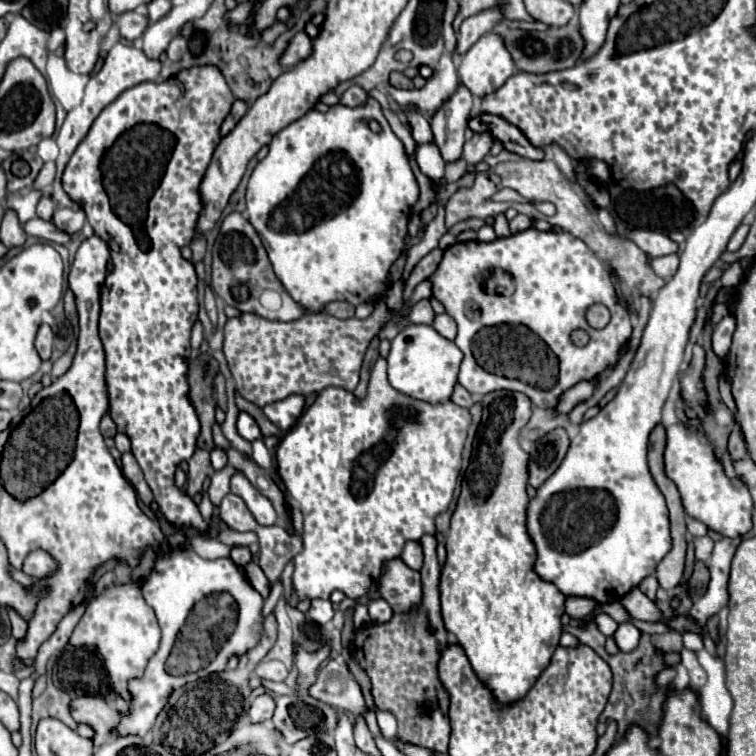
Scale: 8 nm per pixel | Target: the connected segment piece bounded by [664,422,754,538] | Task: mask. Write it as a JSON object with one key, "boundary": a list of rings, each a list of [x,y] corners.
{"boundary":[[[674,424],[666,428],[666,452],[664,464],[668,478],[678,486],[682,496],[682,504],[686,512],[704,522],[710,530],[716,530],[728,538],[736,538],[746,534],[752,528],[752,498],[748,488],[734,488],[724,472],[724,468],[716,462],[712,446],[698,440],[696,432],[688,430],[684,424]]]}

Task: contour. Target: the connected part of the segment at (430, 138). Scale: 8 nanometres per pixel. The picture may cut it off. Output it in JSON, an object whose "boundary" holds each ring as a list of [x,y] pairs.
{"boundary":[[[414,106],[410,108],[402,108],[406,120],[408,120],[408,126],[412,130],[412,138],[414,142],[420,146],[420,144],[430,144],[434,142],[434,134],[432,134],[432,128],[430,128],[430,120]]]}

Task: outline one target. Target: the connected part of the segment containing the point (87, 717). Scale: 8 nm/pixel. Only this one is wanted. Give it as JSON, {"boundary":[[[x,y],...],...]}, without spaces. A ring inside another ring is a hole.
{"boundary":[[[76,696],[70,700],[70,714],[76,722],[90,724],[98,744],[110,740],[110,730],[118,724],[118,712],[98,696]]]}

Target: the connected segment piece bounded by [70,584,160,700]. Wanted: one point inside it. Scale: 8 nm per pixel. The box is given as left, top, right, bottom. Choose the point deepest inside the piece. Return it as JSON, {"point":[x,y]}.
{"point":[118,622]}

